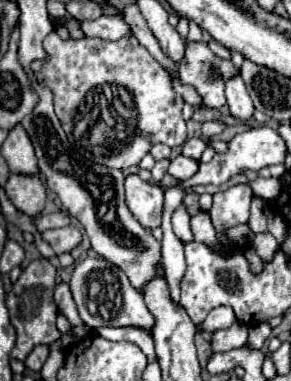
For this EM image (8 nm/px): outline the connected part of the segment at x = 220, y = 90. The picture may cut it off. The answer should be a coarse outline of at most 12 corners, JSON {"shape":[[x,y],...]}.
{"shape":[[188,43],[178,65],[182,83],[196,87],[212,109],[226,105],[224,83],[238,67],[206,43]]}

